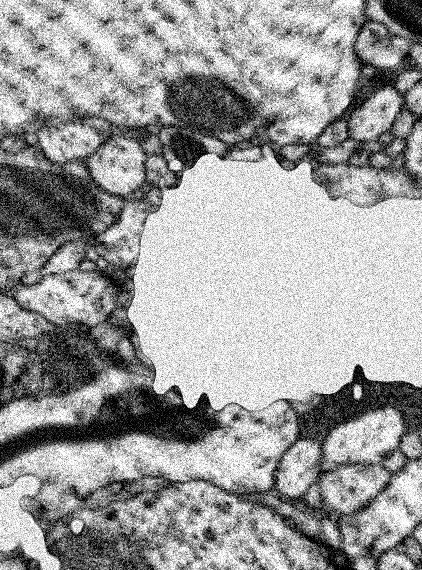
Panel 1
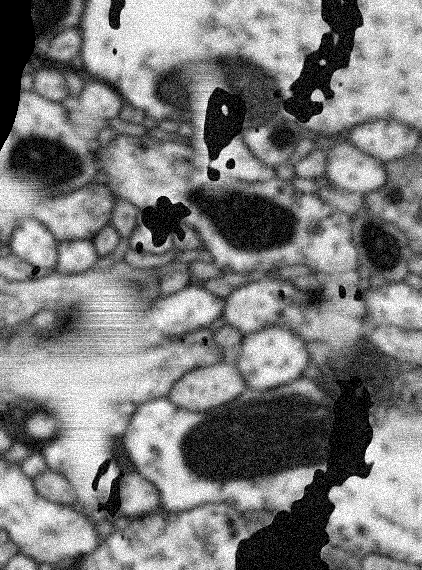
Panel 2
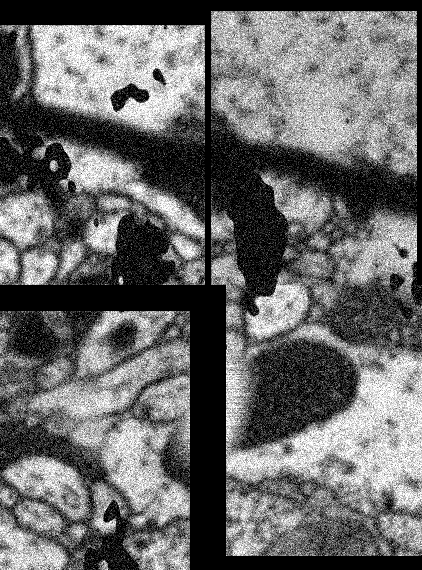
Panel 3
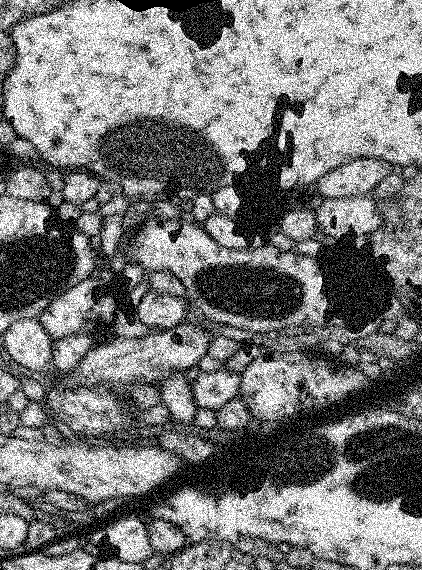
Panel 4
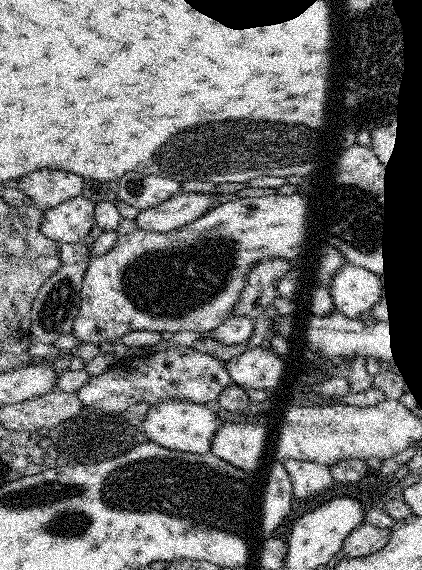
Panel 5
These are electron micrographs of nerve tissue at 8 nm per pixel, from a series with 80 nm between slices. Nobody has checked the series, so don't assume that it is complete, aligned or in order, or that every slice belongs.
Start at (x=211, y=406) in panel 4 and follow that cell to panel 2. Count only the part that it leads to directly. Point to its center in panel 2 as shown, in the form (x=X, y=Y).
(x=192, y=308)

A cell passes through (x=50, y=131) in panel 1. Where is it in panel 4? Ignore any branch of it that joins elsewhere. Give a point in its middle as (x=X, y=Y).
(x=353, y=179)

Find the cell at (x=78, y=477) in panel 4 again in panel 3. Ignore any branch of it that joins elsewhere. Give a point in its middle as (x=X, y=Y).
(x=111, y=394)

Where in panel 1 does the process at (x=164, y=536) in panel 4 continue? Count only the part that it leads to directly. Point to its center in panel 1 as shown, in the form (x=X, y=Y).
(x=299, y=468)

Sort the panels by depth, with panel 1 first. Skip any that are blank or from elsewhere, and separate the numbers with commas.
1, 3, 2, 5, 4

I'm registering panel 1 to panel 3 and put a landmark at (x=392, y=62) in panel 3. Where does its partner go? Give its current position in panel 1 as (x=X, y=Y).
(x=24, y=42)

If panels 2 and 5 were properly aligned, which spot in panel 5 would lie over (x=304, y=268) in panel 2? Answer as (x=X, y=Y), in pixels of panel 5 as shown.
(x=135, y=333)

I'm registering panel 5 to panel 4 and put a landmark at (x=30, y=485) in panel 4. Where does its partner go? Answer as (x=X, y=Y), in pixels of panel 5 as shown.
(x=393, y=452)

